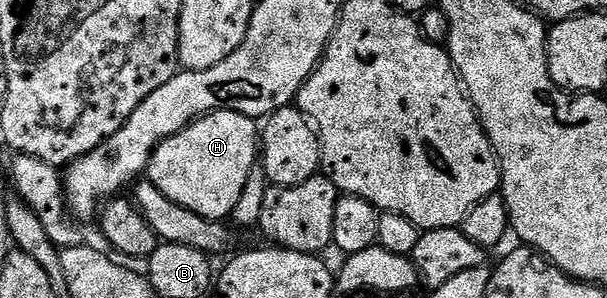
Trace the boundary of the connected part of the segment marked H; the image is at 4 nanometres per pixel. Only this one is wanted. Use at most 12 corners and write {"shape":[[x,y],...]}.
{"shape":[[199,116],[154,151],[149,183],[225,221],[260,156],[260,128]]}

